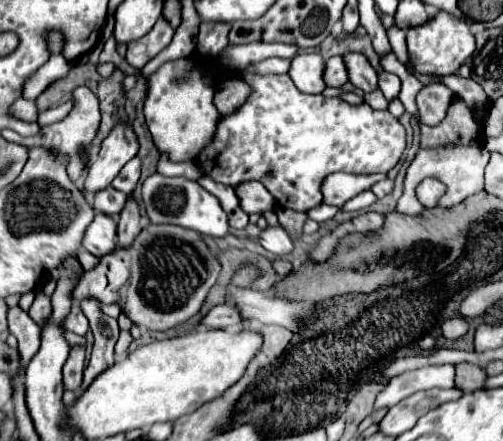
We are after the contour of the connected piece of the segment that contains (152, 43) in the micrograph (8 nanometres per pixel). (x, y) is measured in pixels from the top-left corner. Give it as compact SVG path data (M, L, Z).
M161 16L157 24L143 38L137 38L135 42L127 44L127 56L125 56L127 62L135 68L143 68L171 42L173 34L175 34L175 28L171 28L171 24Z

